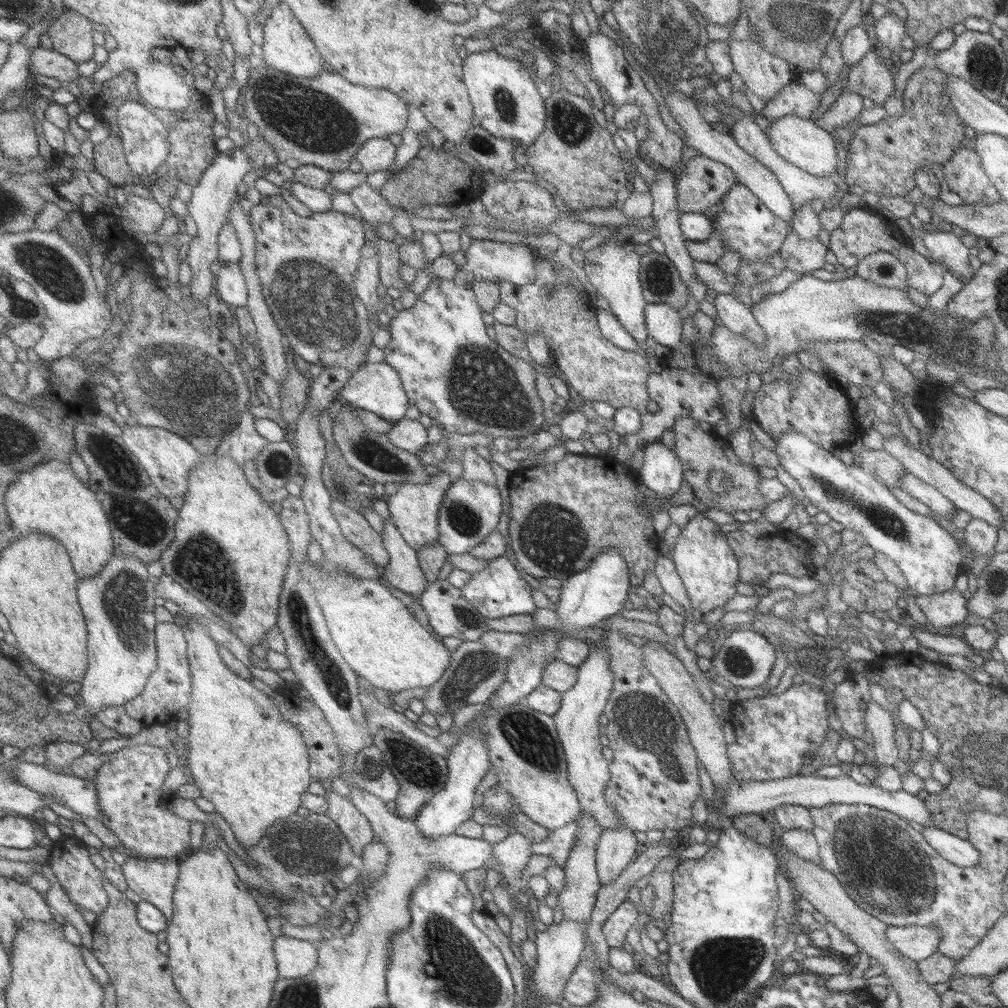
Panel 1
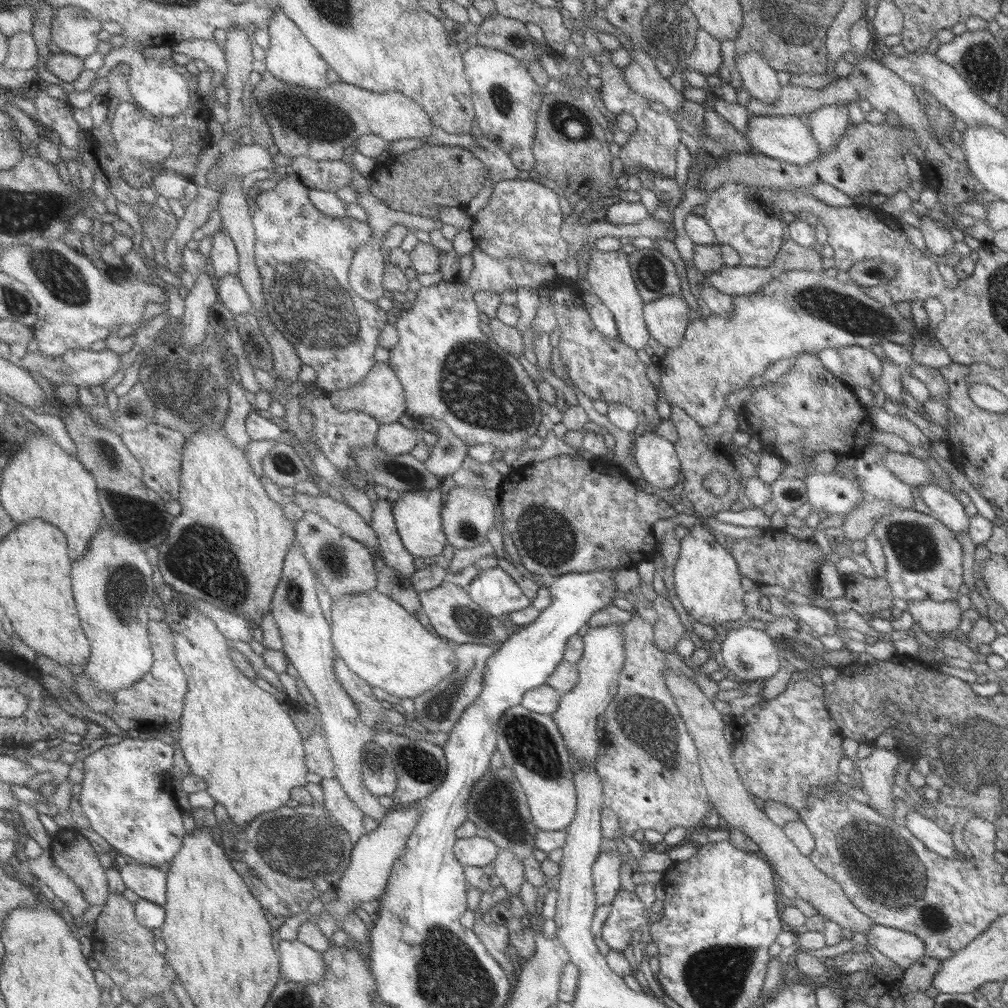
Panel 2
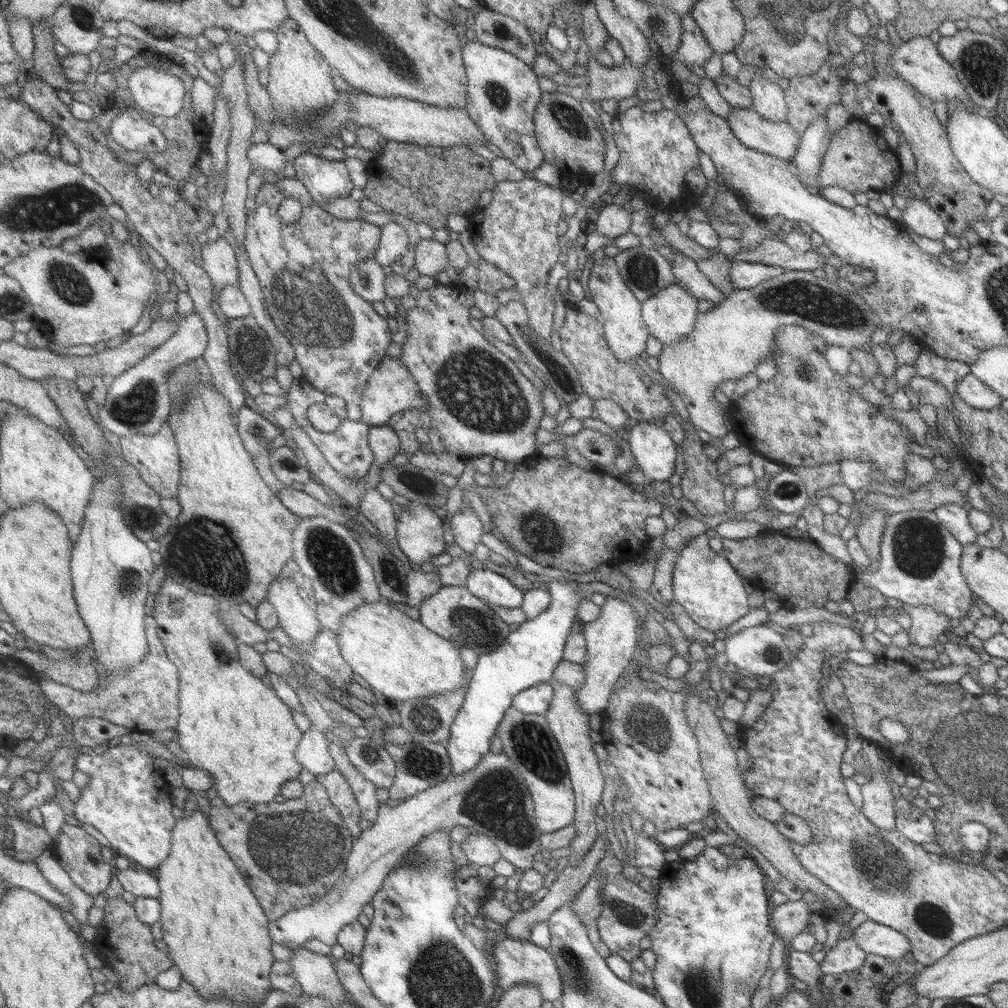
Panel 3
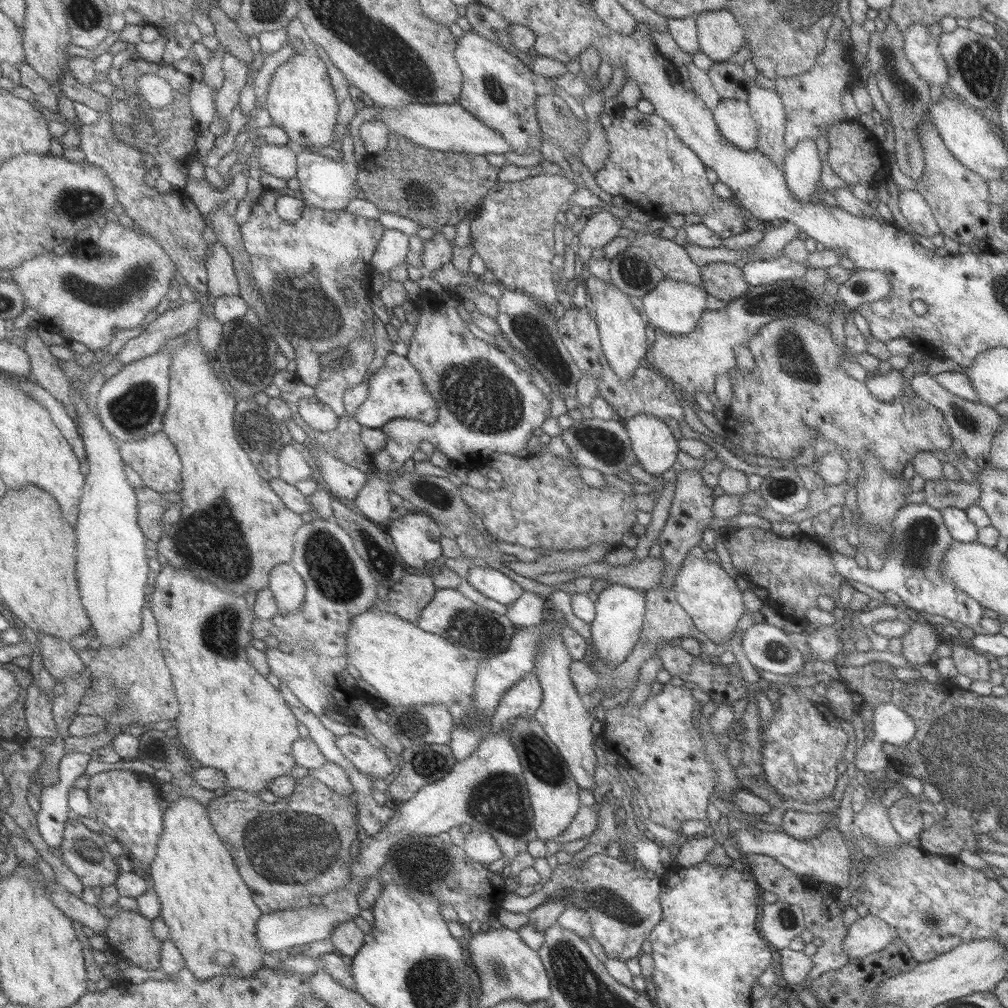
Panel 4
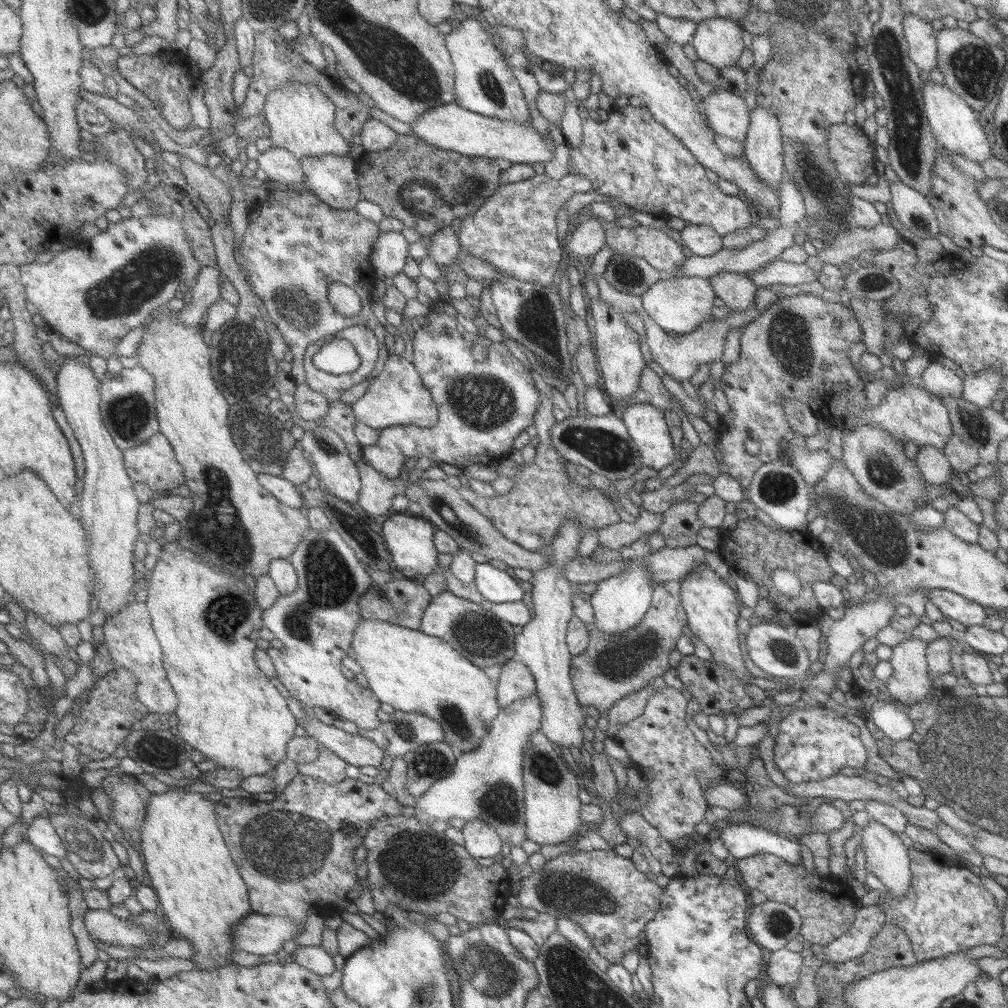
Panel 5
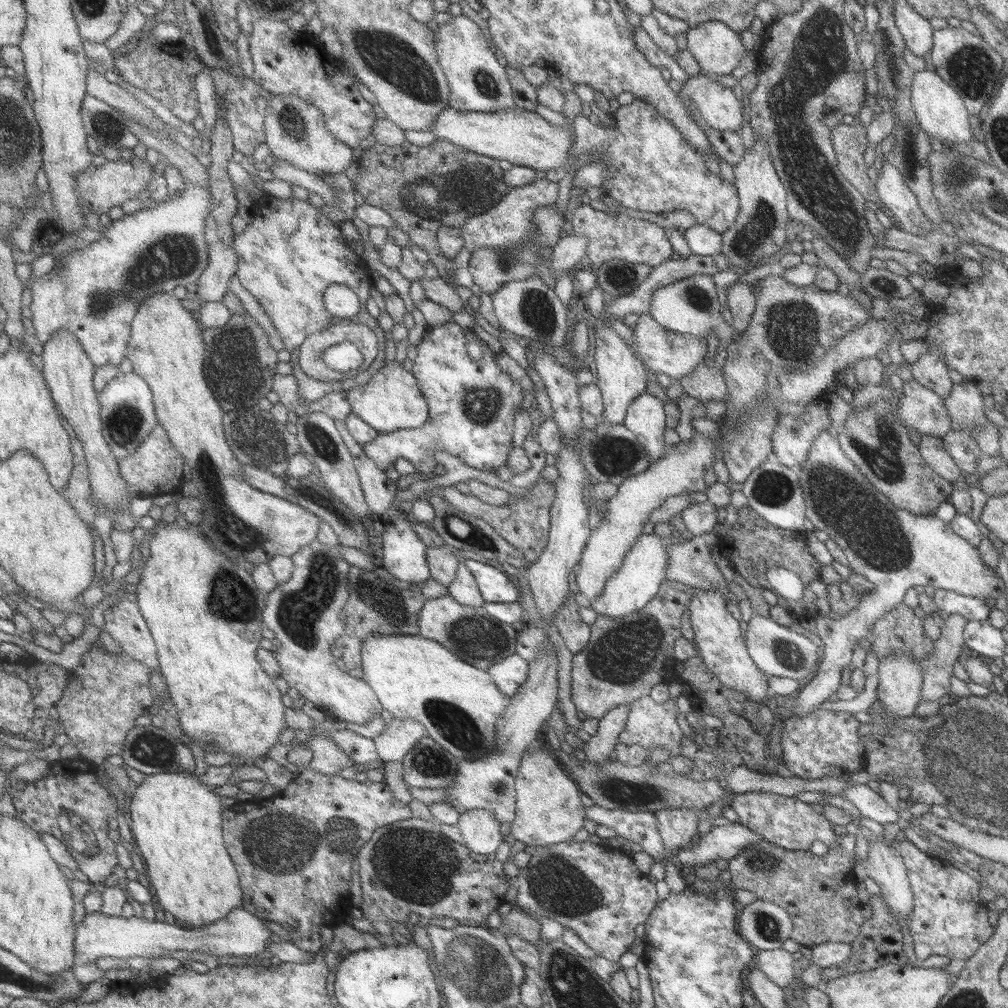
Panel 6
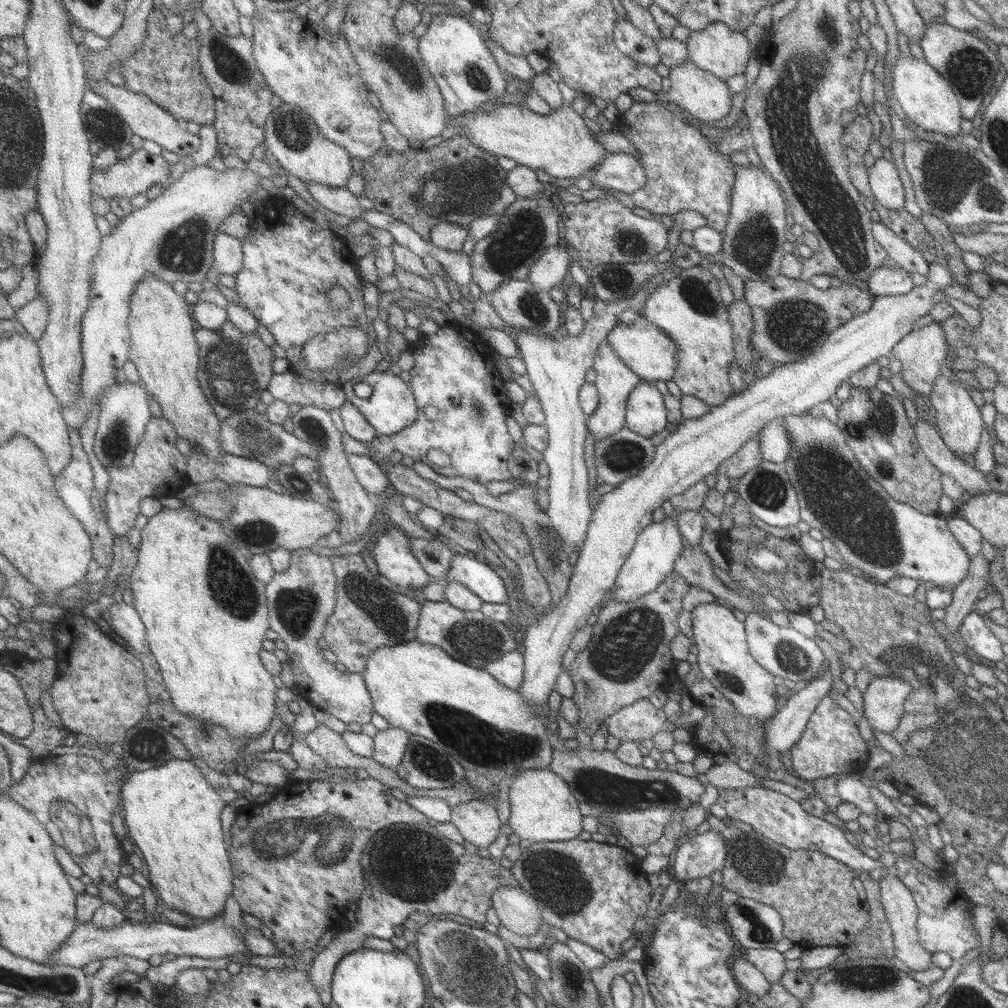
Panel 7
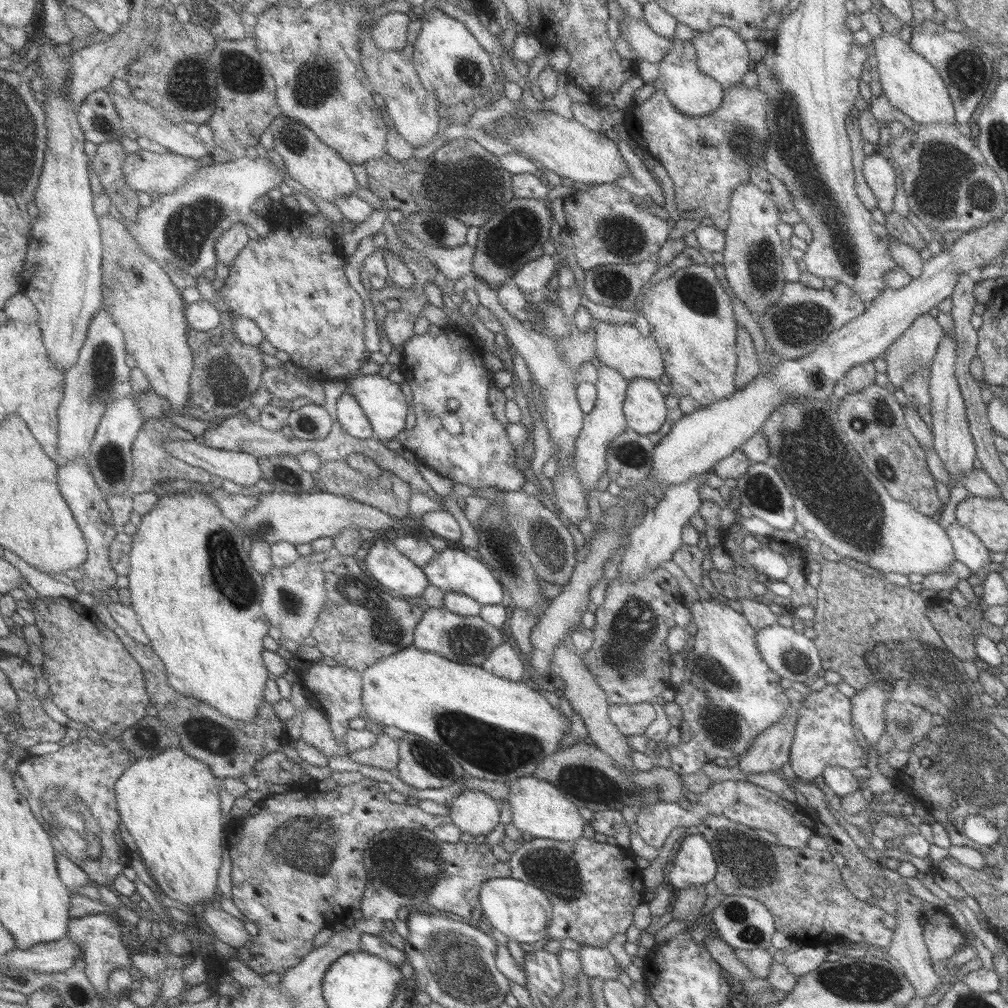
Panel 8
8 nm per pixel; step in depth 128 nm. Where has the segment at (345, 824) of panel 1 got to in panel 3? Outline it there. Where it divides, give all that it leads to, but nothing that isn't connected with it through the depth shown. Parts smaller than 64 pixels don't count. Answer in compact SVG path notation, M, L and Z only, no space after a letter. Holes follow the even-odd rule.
M335 770L329 774L317 775L315 778L326 786L329 798L339 814L343 816L347 829L351 834L355 834L355 838L359 839L364 832L359 826L363 820L362 810L346 776L339 770Z

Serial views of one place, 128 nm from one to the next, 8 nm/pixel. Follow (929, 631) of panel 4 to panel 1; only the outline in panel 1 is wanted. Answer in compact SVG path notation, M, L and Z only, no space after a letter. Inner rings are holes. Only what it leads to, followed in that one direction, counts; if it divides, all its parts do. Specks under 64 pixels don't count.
M954 588L928 595L917 595L915 602L931 626L952 627L963 622L968 614L966 600Z

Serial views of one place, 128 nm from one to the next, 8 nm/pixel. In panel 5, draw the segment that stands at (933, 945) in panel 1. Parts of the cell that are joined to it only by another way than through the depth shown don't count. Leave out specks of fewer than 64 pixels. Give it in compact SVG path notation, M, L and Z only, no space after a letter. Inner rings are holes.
M876 905L862 906L855 911L853 922L845 934L824 946L811 944L813 957L827 962L845 962L856 959L869 948L872 936L879 932L884 921L884 914Z

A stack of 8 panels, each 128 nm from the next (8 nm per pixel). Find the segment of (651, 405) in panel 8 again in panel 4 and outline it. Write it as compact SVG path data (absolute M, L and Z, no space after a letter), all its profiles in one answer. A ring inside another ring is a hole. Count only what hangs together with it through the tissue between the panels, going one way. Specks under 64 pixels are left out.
M636 414L626 420L624 427L635 460L647 474L661 476L675 462L679 452L678 441L663 421Z

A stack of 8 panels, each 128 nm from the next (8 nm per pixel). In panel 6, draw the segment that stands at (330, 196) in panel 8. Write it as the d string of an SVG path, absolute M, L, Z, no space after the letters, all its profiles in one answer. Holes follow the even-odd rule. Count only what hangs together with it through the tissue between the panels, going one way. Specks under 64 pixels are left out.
M273 95L266 112L266 142L271 154L301 170L319 176L339 174L349 168L353 148L338 139L326 125L323 111L309 101L295 95Z

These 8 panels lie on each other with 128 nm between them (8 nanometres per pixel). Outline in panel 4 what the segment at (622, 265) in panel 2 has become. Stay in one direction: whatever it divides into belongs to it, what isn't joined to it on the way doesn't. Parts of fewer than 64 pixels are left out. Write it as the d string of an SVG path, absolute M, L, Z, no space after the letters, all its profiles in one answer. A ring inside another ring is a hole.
M589 276L583 286L593 306L593 318L597 325L602 356L619 378L629 378L639 367L637 362L644 358L648 350L649 345L645 337L646 321L639 311L635 310L630 298L623 292L619 292L610 282L605 284Z

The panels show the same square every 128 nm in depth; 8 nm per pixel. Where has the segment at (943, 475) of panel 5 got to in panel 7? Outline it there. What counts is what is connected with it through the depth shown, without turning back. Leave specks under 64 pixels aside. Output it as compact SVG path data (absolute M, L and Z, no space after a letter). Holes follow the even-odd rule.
M917 417L913 430L916 446L923 456L940 474L954 480L966 497L974 495L976 490L980 491L981 495L990 491L984 474L956 457L946 447L933 425Z

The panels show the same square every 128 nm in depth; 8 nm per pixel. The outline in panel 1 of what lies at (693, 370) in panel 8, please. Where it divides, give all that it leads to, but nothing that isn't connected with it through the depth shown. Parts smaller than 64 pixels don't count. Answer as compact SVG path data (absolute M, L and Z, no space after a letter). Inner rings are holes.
M646 303L644 321L647 337L657 344L671 350L681 342L682 320L668 304Z

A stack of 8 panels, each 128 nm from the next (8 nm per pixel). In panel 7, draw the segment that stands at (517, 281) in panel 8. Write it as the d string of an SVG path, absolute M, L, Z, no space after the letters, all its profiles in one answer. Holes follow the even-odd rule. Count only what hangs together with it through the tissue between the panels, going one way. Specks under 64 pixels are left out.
M554 245L546 249L539 259L529 267L526 280L537 290L549 291L559 286L563 279L568 277L569 264L572 258L567 254L567 246Z

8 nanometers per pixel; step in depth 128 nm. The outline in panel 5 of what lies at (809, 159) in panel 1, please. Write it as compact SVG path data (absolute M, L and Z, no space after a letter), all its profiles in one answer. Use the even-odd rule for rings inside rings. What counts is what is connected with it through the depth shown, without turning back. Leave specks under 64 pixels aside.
M714 90L701 101L709 128L723 138L744 143L748 127L748 110L743 97L726 90Z

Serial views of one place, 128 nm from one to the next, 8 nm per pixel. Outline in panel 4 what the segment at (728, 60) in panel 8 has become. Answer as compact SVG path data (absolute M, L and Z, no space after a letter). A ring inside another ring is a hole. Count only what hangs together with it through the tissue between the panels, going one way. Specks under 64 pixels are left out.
M727 10L694 16L699 50L714 63L727 61L744 46L743 29Z

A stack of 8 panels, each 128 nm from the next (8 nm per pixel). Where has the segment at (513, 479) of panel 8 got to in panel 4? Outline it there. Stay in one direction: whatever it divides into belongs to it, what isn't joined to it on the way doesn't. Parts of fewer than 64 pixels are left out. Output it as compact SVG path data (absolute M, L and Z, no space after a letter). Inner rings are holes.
M449 290L422 293L414 301L418 323L406 358L418 367L430 393L439 398L440 413L434 423L394 418L382 427L388 443L384 450L373 454L374 468L381 472L399 473L423 440L443 452L449 462L469 471L483 470L491 453L515 457L525 448L525 440L531 440L531 432L548 417L547 398L501 350L473 336L459 316L461 303L462 298Z

